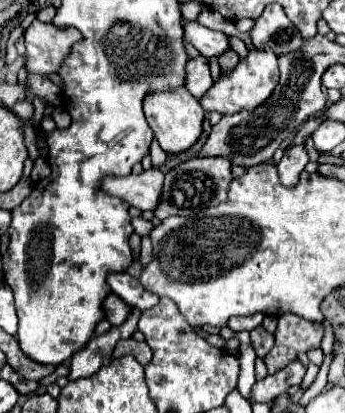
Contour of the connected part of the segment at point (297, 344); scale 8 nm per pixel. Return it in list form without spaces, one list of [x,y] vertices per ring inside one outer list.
[[[293,313],[279,315],[275,347],[265,357],[265,365],[269,373],[277,373],[287,363],[297,359],[299,353],[305,353],[311,348],[319,348],[323,339],[323,325],[301,319]]]

